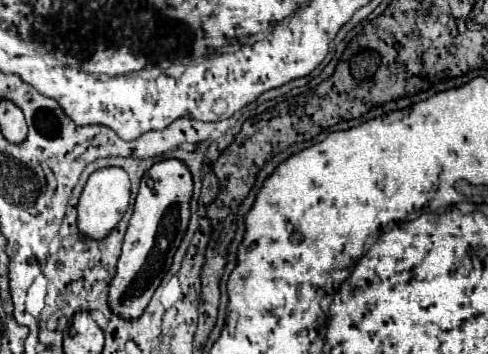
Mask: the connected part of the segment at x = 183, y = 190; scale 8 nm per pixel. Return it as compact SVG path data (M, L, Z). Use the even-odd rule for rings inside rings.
M165 159L155 163L147 171L145 179L141 181L139 193L135 197L135 211L123 239L123 253L117 265L117 275L109 289L109 307L113 313L123 317L139 317L143 313L151 301L151 295L171 267L173 255L187 231L191 215L193 177L181 159ZM147 177L155 181L153 187L145 185Z

